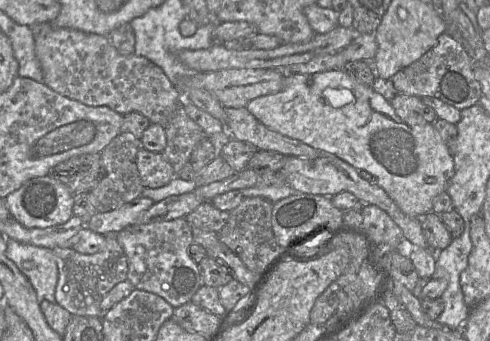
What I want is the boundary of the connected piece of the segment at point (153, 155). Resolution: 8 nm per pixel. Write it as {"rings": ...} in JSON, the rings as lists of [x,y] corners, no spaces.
{"rings":[[[142,146],[137,154],[137,167],[145,188],[160,188],[178,177],[161,153],[149,151]]]}

